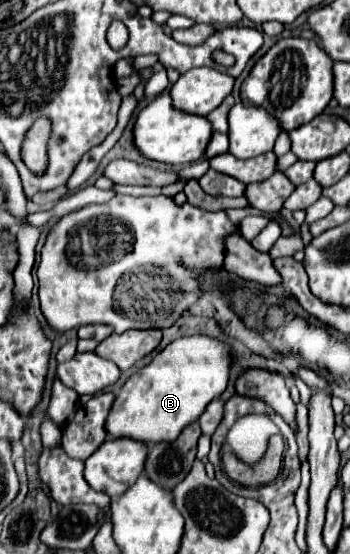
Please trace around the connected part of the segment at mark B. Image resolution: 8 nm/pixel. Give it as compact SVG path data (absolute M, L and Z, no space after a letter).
M203 334L171 342L123 384L105 422L107 436L133 438L143 444L177 440L181 430L195 422L213 398L221 396L229 380L229 364L231 356L225 342Z

